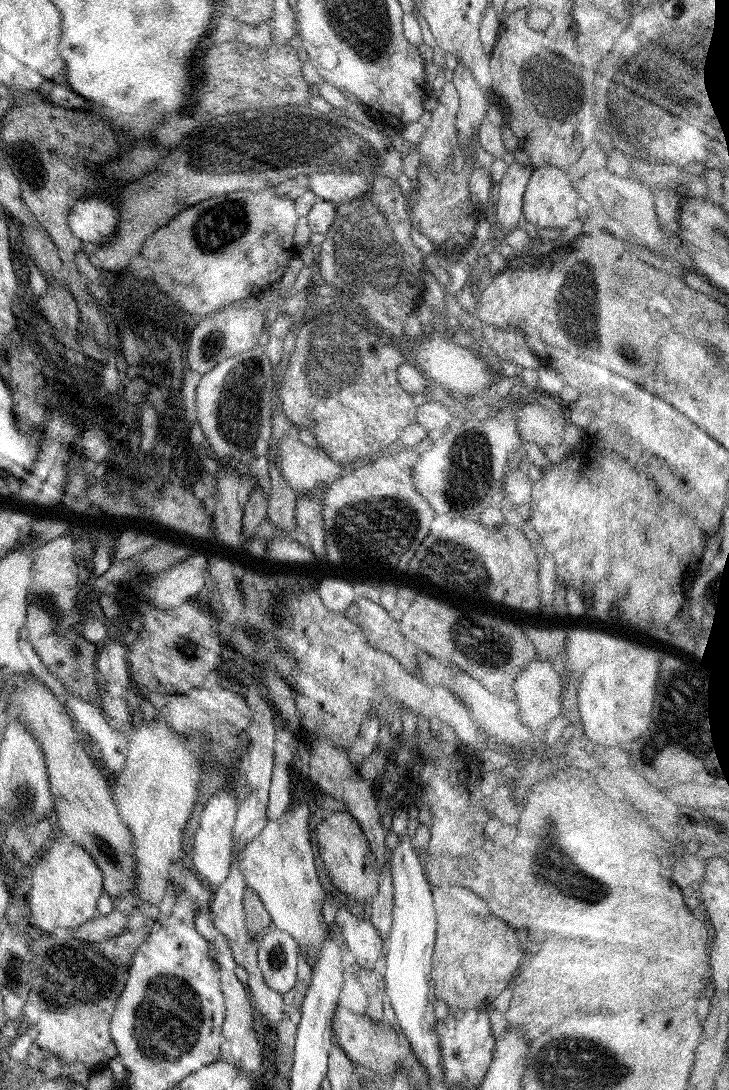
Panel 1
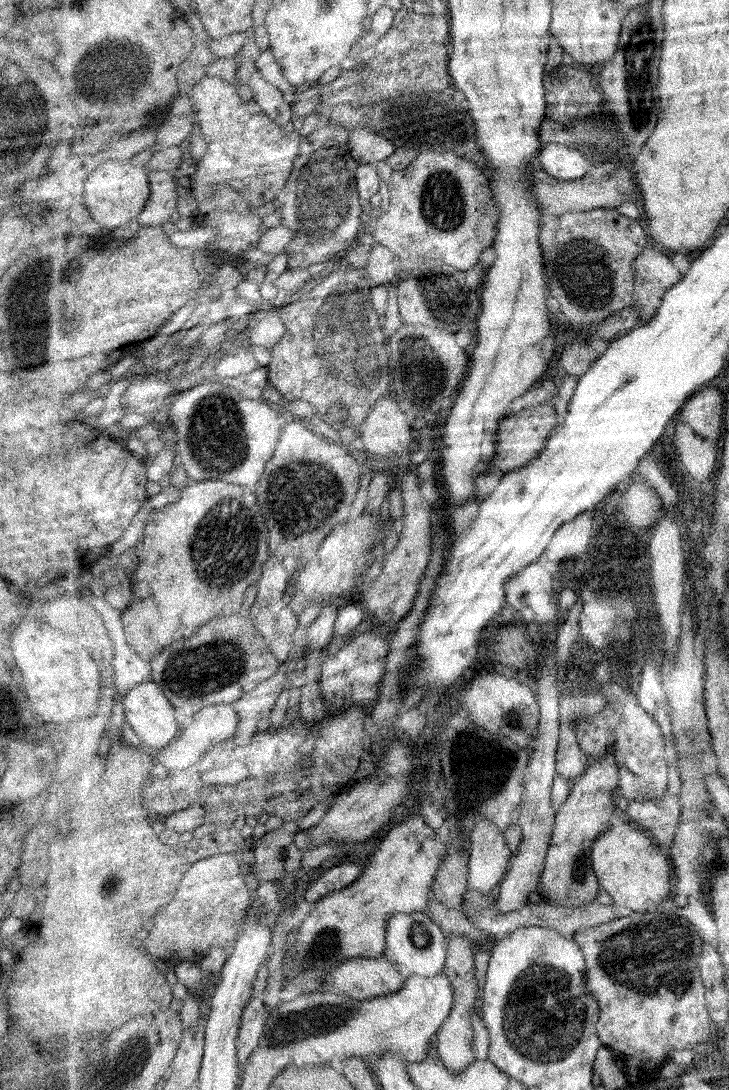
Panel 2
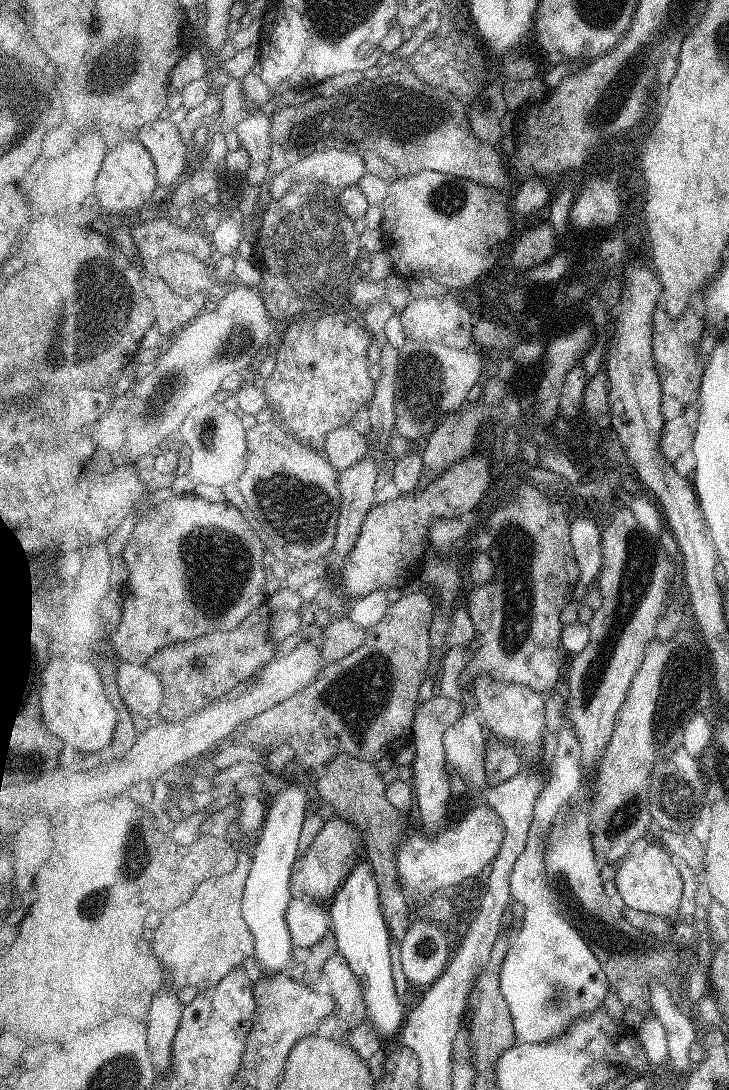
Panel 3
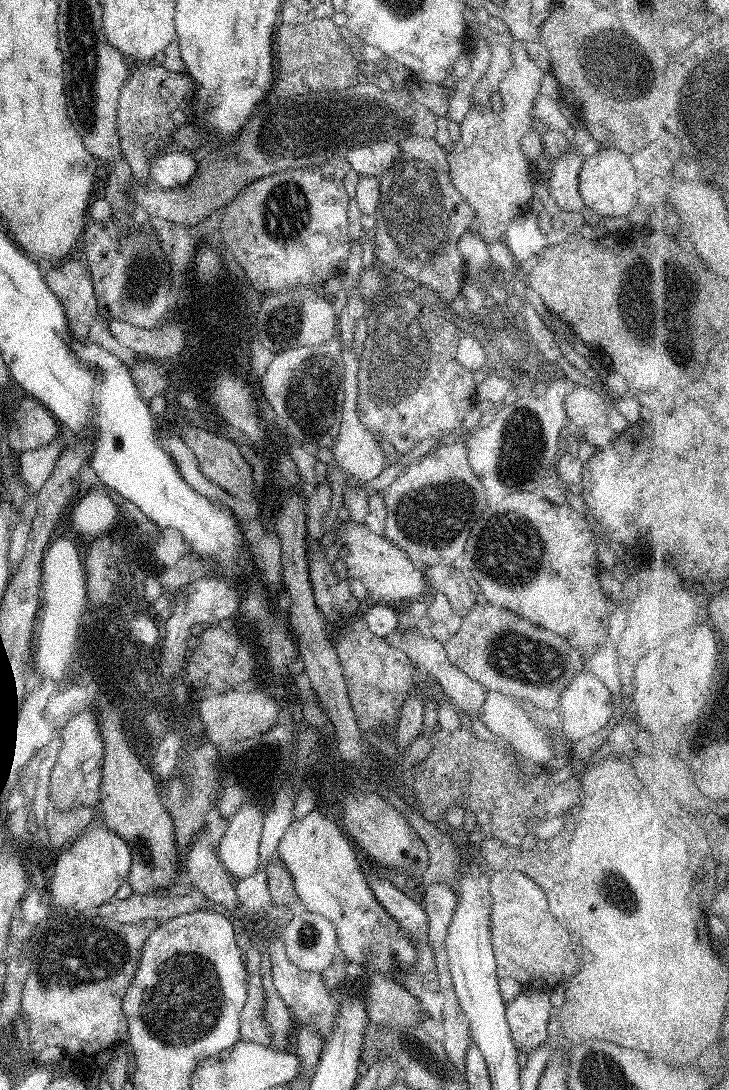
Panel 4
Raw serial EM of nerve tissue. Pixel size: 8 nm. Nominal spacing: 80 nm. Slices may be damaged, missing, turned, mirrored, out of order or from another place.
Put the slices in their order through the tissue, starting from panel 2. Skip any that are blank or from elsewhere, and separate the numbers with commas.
2, 4, 1, 3

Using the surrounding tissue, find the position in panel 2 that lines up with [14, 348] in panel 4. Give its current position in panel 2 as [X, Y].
[717, 341]

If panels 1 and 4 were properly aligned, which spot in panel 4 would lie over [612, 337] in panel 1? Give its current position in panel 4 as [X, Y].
[666, 342]

